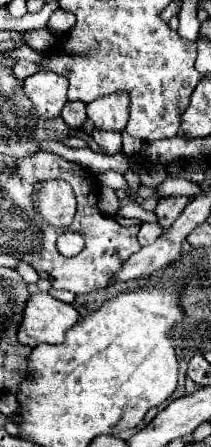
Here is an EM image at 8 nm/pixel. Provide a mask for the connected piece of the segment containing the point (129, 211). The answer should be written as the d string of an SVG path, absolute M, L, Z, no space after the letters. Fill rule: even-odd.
M129 203L129 205L125 205L125 207L121 207L119 211L117 211L117 215L121 215L121 217L135 217L135 219L139 219L139 221L157 221L157 215L155 213L149 213L149 211L145 211L141 205L137 205L137 203Z

